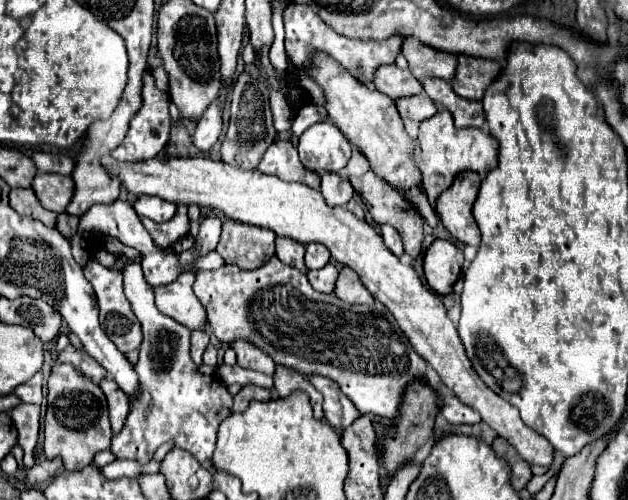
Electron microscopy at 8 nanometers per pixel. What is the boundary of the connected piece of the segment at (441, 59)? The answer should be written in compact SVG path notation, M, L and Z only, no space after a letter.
M407 38L401 54L407 58L409 70L413 72L413 76L417 80L437 76L437 78L451 82L455 76L457 56L449 54L449 52L441 52L437 48L431 48L427 44L423 44L421 40Z

